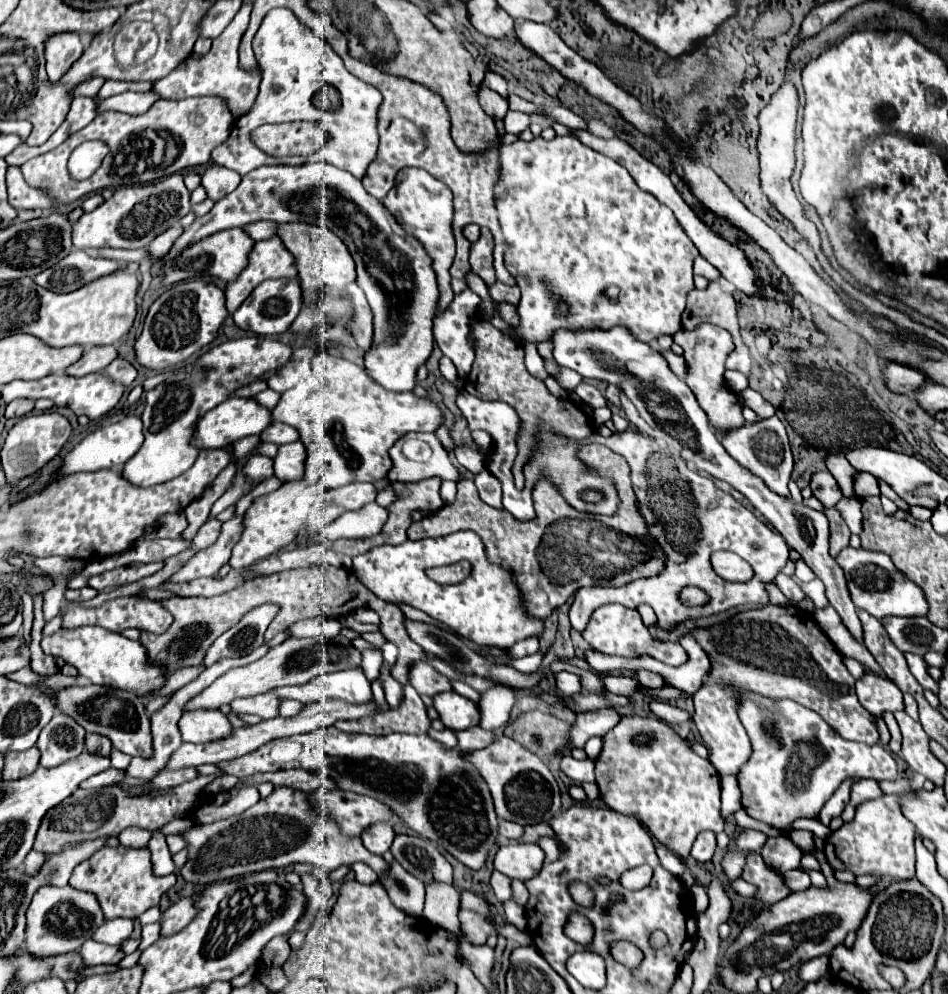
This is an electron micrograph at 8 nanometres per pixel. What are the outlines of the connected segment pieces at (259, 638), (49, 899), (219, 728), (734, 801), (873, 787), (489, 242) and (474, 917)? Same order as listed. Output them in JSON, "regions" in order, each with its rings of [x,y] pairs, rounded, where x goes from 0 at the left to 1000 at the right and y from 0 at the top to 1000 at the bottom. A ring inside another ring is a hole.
{"regions":[[[[276,608],[255,620],[251,628],[232,638],[217,654],[215,668],[224,670],[232,662],[259,660],[278,648],[278,636],[293,618],[293,608]]],[[[53,889],[40,893],[27,918],[27,924],[27,956],[40,964],[84,956],[84,952],[99,940],[99,936],[110,930],[110,920],[103,911],[103,903],[97,897],[78,895],[74,889],[68,893]]],[[[205,714],[200,718],[192,718],[188,732],[192,736],[192,744],[203,748],[234,744],[247,734],[243,724],[232,714]]],[[[762,781],[762,823],[766,825],[770,819],[774,819],[776,815],[781,815],[781,793],[776,783],[770,781]]],[[[916,783],[903,785],[897,795],[897,807],[892,809],[892,813],[888,817],[888,825],[897,827],[897,823],[901,823],[901,815],[905,809],[914,807],[916,803],[926,803],[926,801],[930,801],[930,795],[926,793],[924,785],[916,785]]],[[[506,229],[504,243],[496,245],[496,268],[498,268],[500,276],[511,280],[511,284],[515,288],[523,284],[521,268],[519,268],[519,249],[521,249],[521,241],[519,241],[517,231]]],[[[485,915],[485,928],[487,928],[489,940],[500,950],[511,950],[515,940],[521,938],[521,932],[500,915]]]]}

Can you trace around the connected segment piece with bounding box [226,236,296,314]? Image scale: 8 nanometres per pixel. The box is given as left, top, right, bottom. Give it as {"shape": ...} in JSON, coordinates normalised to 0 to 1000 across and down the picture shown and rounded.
{"shape":[[[287,237],[266,247],[262,254],[262,266],[251,278],[251,282],[238,286],[238,310],[243,316],[274,284],[287,280],[312,280],[310,259],[291,237]]]}

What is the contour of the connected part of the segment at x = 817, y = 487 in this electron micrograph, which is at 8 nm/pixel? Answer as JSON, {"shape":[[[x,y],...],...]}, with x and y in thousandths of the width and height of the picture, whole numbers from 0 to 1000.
{"shape":[[[876,475],[857,477],[854,493],[871,511],[882,509],[888,503],[888,495],[884,493],[884,487],[880,485],[880,479]]]}

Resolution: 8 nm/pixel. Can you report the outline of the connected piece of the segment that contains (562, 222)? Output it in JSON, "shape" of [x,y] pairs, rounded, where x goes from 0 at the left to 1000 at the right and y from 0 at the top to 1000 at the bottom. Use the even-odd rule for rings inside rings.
{"shape":[[[563,137],[559,143],[546,141],[546,143],[530,145],[527,155],[525,155],[525,165],[527,165],[527,171],[525,171],[527,179],[521,187],[521,207],[523,207],[523,217],[525,217],[525,223],[527,223],[532,241],[534,241],[532,268],[544,280],[544,284],[551,292],[551,302],[546,306],[549,326],[544,328],[544,334],[551,336],[553,342],[563,344],[563,346],[576,344],[582,340],[582,334],[591,332],[591,330],[643,332],[648,328],[658,328],[671,342],[686,346],[688,342],[692,342],[700,336],[711,338],[719,330],[717,318],[724,308],[724,296],[732,290],[730,264],[736,258],[736,249],[728,243],[728,239],[724,239],[724,235],[719,235],[719,229],[715,227],[711,215],[707,215],[707,211],[703,207],[698,207],[692,199],[688,199],[688,195],[673,191],[671,183],[665,179],[660,169],[656,169],[646,159],[639,159],[639,157],[631,155],[629,151],[616,147],[614,143],[608,143],[605,137],[586,137],[584,141],[572,141],[572,139]]]}

